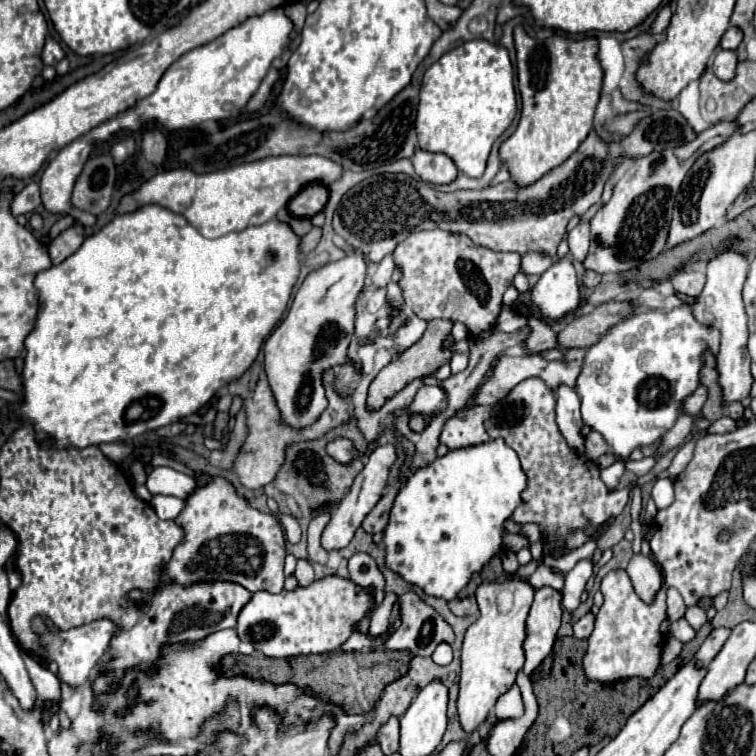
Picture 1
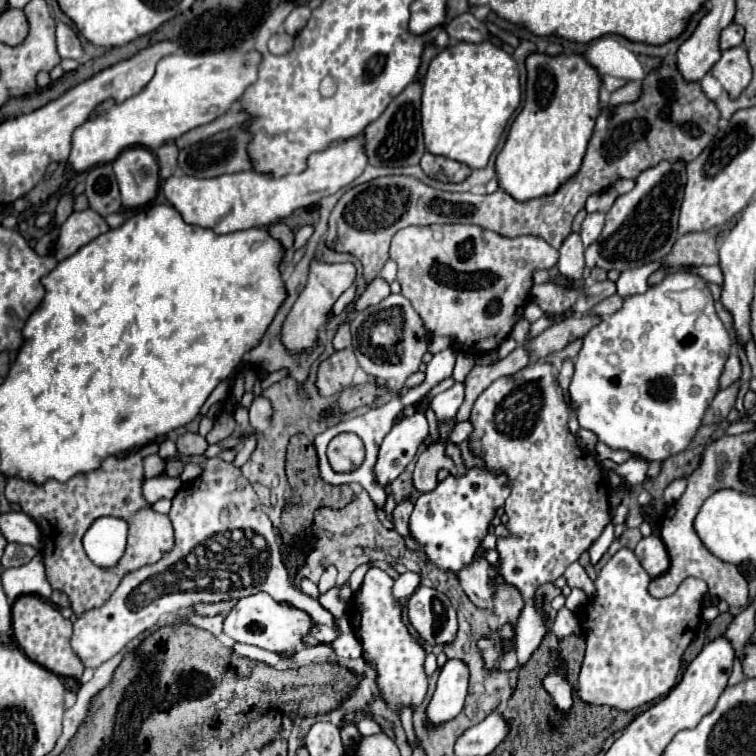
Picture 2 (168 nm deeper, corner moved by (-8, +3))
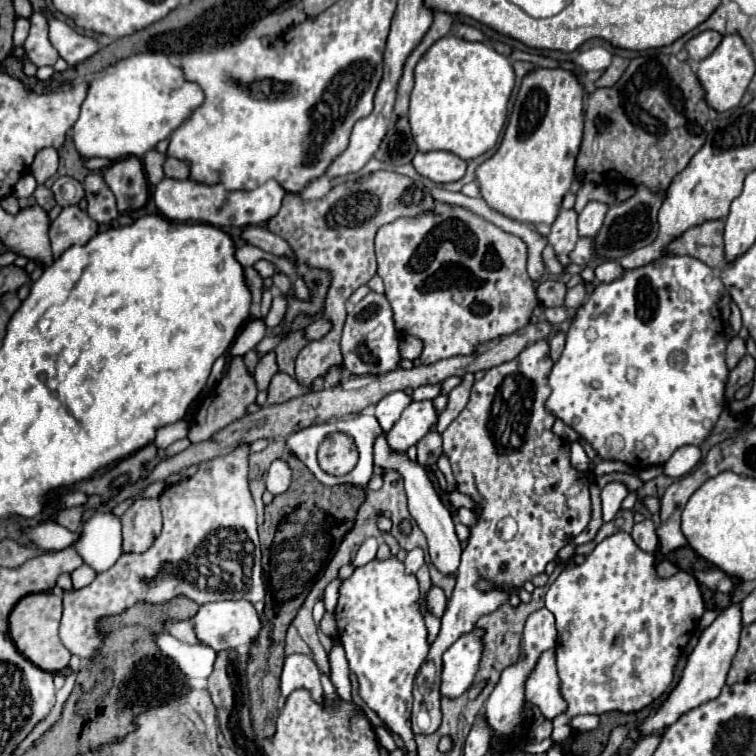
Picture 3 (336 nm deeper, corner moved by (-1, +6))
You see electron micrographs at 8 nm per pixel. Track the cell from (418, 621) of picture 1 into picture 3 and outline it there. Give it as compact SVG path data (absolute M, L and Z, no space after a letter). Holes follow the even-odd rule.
M432 587L426 595L426 609L432 611L436 617L442 617L442 613L446 609L446 601L448 599L446 599L444 591L440 587Z

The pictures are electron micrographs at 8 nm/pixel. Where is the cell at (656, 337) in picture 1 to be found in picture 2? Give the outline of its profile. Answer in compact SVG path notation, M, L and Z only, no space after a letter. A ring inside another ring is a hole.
M691 272L667 274L661 284L651 286L645 294L627 296L621 310L603 318L601 324L591 328L583 338L569 394L579 406L577 418L581 428L595 432L609 448L629 450L649 462L661 462L671 454L685 450L693 434L699 430L707 406L719 390L719 376L731 350L731 338L715 312L713 298L709 298L703 310L685 312L679 296L687 290L709 292L705 282Z

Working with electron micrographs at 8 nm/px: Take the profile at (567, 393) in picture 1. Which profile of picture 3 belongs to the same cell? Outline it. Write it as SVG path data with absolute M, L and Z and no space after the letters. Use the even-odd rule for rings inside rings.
M562 331L556 333L556 335L550 339L550 357L552 357L552 361L558 361L558 353L562 353L564 339L566 339L566 335L564 335Z

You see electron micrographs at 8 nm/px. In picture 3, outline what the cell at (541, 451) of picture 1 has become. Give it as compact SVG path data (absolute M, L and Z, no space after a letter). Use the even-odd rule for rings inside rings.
M540 339L540 341L528 345L516 359L488 369L480 381L474 381L468 405L442 433L444 455L448 457L450 465L452 465L452 473L458 481L458 491L468 495L472 501L476 501L478 507L474 509L474 513L478 515L478 521L476 521L476 525L470 527L468 543L460 555L460 567L458 567L458 575L456 575L454 593L440 619L442 621L440 633L438 633L436 641L432 643L430 653L426 657L426 663L432 663L436 669L434 683L428 687L418 685L414 691L414 707L412 707L414 735L434 733L440 727L440 721L442 721L442 711L440 711L442 653L460 635L469 633L478 618L494 611L498 605L502 605L502 601L508 601L506 591L478 591L474 585L484 577L486 581L500 583L508 591L520 589L534 575L544 573L546 563L556 559L556 553L566 545L566 539L570 535L572 537L580 535L590 521L590 493L588 493L590 477L588 477L588 473L582 473L572 467L570 443L552 433L552 425L556 419L550 417L550 413L546 413L546 409L544 409L546 397L550 395L550 389L546 389L546 373L550 373L550 365L554 365L554 363L550 359L548 341ZM506 515L510 515L518 523L518 533L512 541L502 541L496 535L496 523ZM420 711L426 711L430 715L430 727L426 731L422 731L416 725L416 715Z

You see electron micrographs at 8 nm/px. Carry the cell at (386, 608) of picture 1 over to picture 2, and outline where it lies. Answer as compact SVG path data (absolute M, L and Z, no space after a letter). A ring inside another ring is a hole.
M405 572L401 574L397 580L395 580L395 586L393 586L393 598L399 602L399 604L405 604L407 598L413 594L413 590L419 586L419 574L415 572Z

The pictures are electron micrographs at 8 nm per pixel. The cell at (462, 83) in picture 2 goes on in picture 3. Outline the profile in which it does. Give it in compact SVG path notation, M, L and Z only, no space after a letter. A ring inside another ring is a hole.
M458 37L438 39L414 67L408 121L418 151L428 151L416 153L412 161L416 171L434 183L462 179L466 161L484 155L496 145L506 121L512 87L514 69L508 57L484 43L472 43Z

